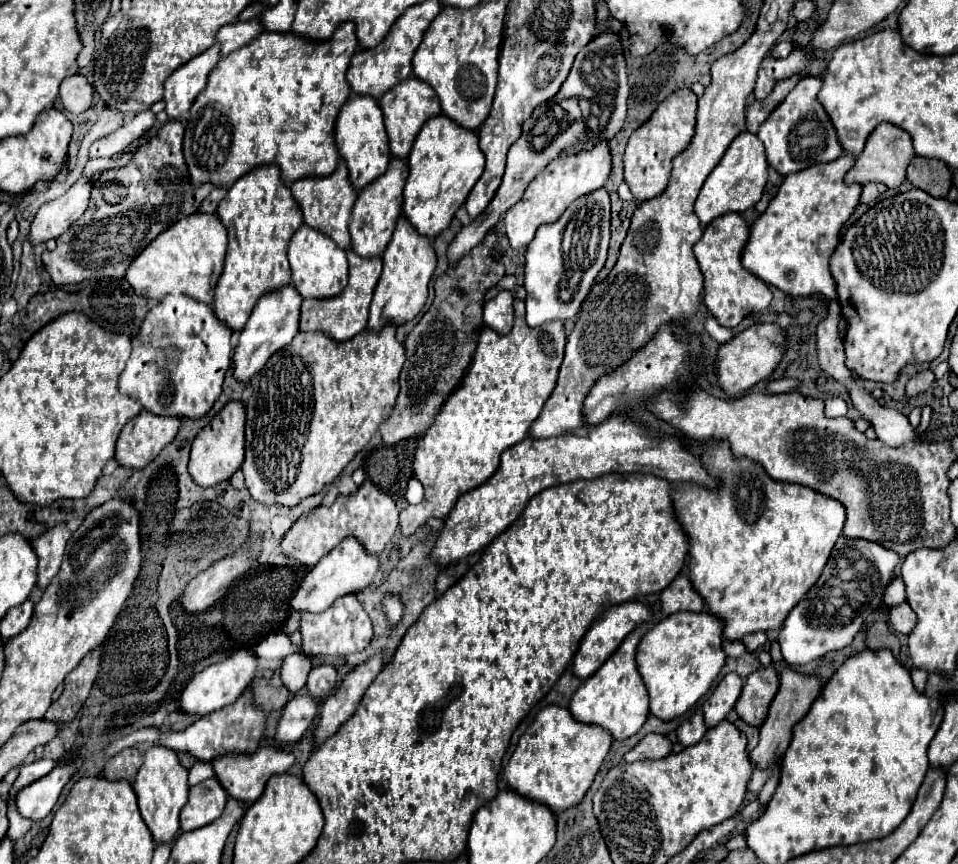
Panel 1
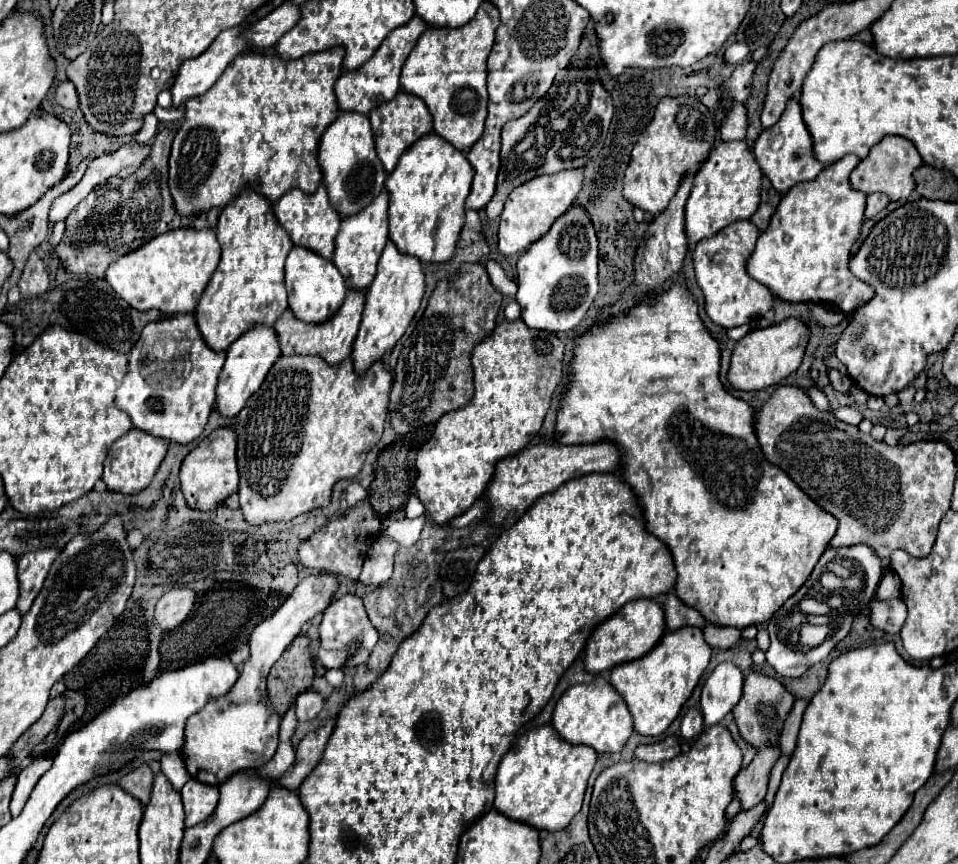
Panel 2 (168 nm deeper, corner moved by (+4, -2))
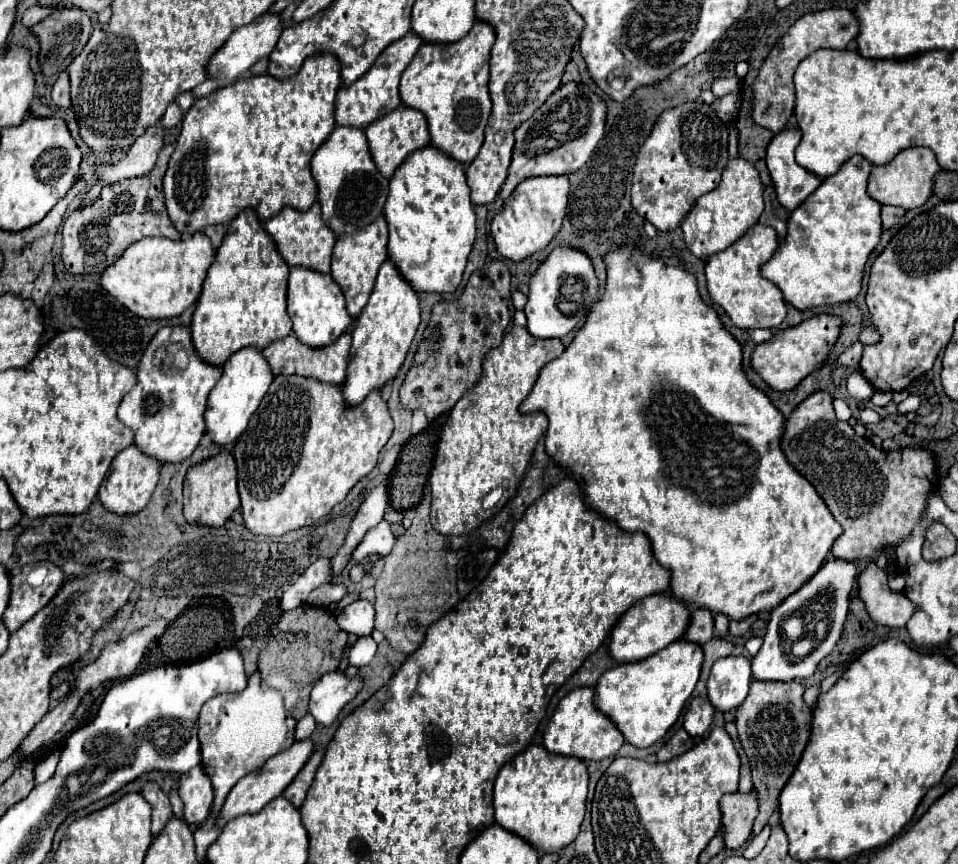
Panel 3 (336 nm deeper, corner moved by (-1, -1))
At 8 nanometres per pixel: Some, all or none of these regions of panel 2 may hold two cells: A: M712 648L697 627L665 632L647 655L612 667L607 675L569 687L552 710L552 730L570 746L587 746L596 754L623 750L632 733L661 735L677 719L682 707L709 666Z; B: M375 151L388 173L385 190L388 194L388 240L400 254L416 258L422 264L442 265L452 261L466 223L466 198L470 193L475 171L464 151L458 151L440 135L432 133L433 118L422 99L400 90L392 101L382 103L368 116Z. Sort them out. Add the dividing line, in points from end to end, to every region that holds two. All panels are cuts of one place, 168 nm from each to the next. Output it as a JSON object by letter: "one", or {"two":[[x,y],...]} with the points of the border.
{"A":{"two":[[606,676],[607,682],[618,692],[625,703],[634,731]]},"B":{"two":[[431,133],[427,132],[409,146],[389,174]]}}

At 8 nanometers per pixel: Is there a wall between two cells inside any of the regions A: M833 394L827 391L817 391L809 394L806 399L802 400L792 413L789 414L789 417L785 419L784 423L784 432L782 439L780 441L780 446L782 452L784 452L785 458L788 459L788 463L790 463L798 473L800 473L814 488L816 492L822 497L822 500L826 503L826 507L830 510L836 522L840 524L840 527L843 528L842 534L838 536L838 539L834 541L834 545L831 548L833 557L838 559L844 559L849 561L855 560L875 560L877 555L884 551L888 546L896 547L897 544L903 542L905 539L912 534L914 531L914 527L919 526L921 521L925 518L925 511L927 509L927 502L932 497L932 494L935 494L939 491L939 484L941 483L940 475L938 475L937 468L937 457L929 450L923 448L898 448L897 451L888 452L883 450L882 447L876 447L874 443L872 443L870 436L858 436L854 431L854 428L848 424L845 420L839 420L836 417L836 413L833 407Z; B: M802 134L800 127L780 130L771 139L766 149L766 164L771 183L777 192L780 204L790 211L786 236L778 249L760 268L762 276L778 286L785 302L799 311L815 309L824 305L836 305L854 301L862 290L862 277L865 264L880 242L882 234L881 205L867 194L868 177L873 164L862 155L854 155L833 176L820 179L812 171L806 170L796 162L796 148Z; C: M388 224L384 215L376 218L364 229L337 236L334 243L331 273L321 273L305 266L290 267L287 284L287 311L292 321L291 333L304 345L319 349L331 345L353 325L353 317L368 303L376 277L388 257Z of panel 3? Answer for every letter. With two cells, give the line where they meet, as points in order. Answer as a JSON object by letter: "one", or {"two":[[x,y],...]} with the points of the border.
{"A":"one","B":{"two":[[821,179],[819,184],[790,211]]},"C":{"two":[[331,272],[333,280],[339,286],[345,298],[345,308],[352,317]]}}

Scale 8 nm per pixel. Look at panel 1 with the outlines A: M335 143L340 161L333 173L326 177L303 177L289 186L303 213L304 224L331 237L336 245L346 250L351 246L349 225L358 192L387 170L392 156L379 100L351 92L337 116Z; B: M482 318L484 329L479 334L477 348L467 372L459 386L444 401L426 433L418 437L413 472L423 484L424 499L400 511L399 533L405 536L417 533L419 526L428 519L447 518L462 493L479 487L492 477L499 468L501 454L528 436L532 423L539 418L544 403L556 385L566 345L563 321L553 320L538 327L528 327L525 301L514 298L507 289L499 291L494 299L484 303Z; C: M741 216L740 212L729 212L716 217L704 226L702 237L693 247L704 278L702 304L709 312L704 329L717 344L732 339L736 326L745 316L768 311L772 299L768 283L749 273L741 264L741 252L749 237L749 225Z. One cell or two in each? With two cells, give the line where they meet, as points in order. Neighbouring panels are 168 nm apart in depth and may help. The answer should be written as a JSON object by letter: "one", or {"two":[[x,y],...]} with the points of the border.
{"A":{"two":[[340,158],[346,163],[351,182],[358,191]]},"B":{"two":[[514,298],[514,319],[510,330],[506,334],[500,335],[492,328],[484,327]]},"C":{"two":[[709,312],[722,326],[734,329]]}}

